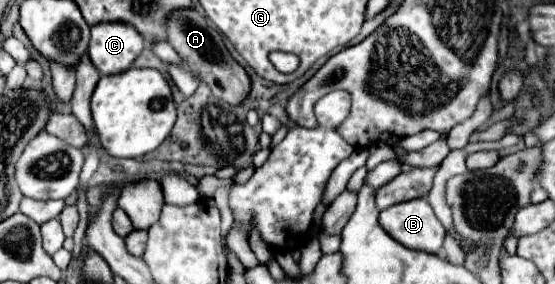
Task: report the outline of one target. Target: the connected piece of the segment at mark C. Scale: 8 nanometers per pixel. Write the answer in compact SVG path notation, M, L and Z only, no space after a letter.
M103 23L91 27L89 59L101 75L127 71L143 47L145 43L141 35L125 23Z

